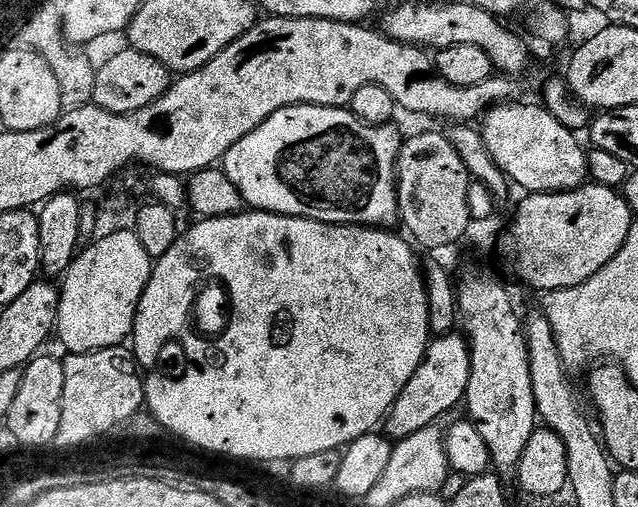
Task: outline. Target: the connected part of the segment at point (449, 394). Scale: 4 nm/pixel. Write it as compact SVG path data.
M460 334L436 336L429 343L418 370L414 370L414 378L406 382L402 394L388 413L382 428L383 435L395 442L410 438L410 434L418 434L418 430L423 428L433 427L451 408L456 408L459 404L461 407L468 395L469 382L470 350L467 339Z

